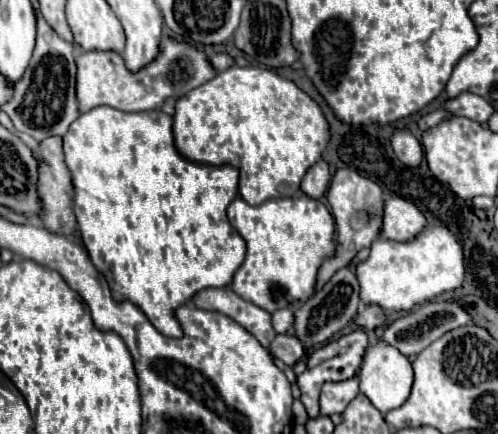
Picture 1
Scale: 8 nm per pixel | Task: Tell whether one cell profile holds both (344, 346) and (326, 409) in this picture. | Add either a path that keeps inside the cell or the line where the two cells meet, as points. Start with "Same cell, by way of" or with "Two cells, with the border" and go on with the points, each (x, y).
Two cells, with the border (319, 414), (319, 397), (321, 394), (322, 386), (326, 382), (346, 381), (348, 380), (348, 378), (353, 378), (354, 374), (358, 373)

